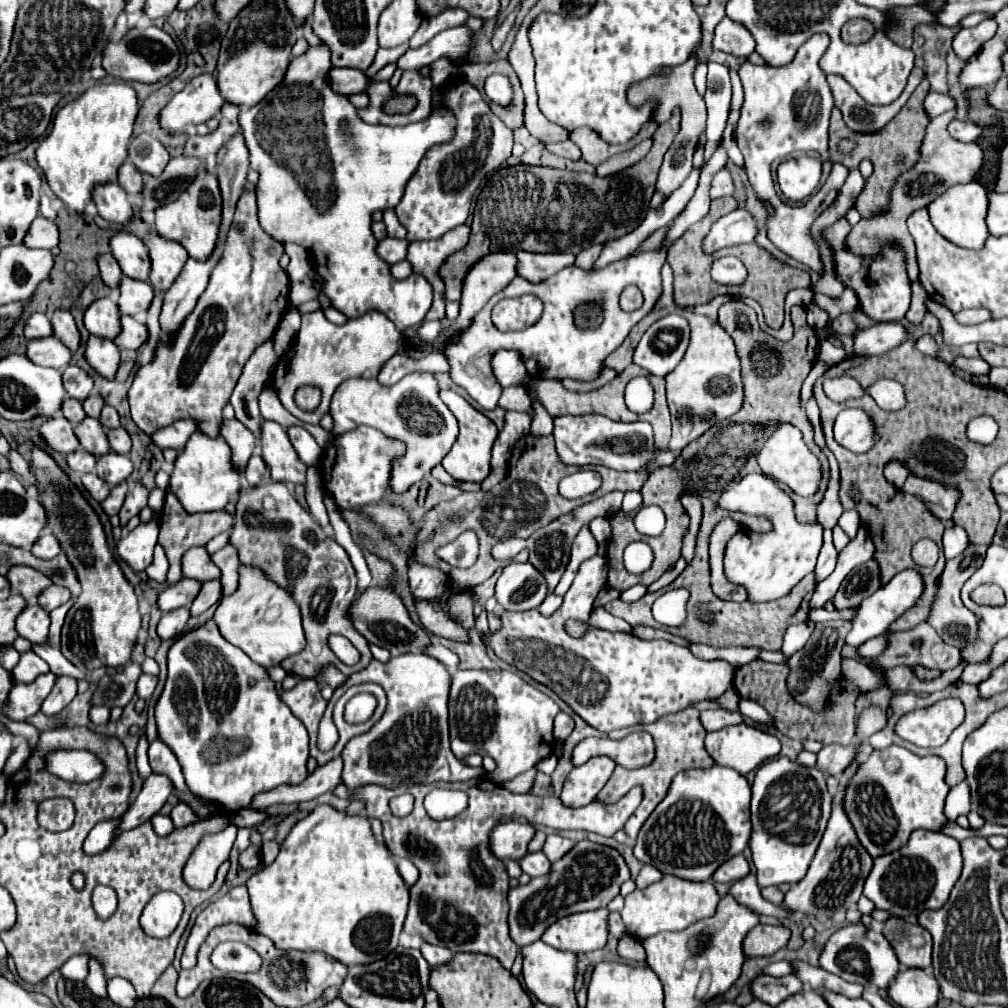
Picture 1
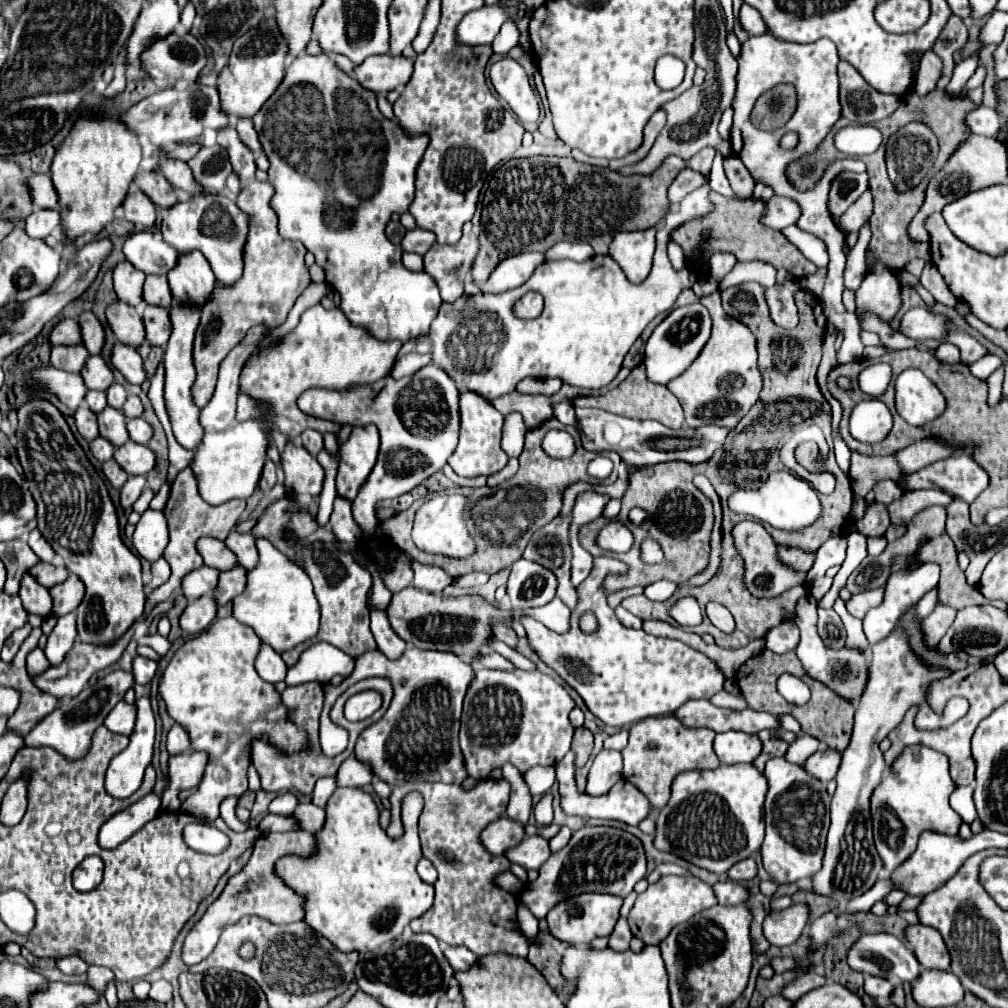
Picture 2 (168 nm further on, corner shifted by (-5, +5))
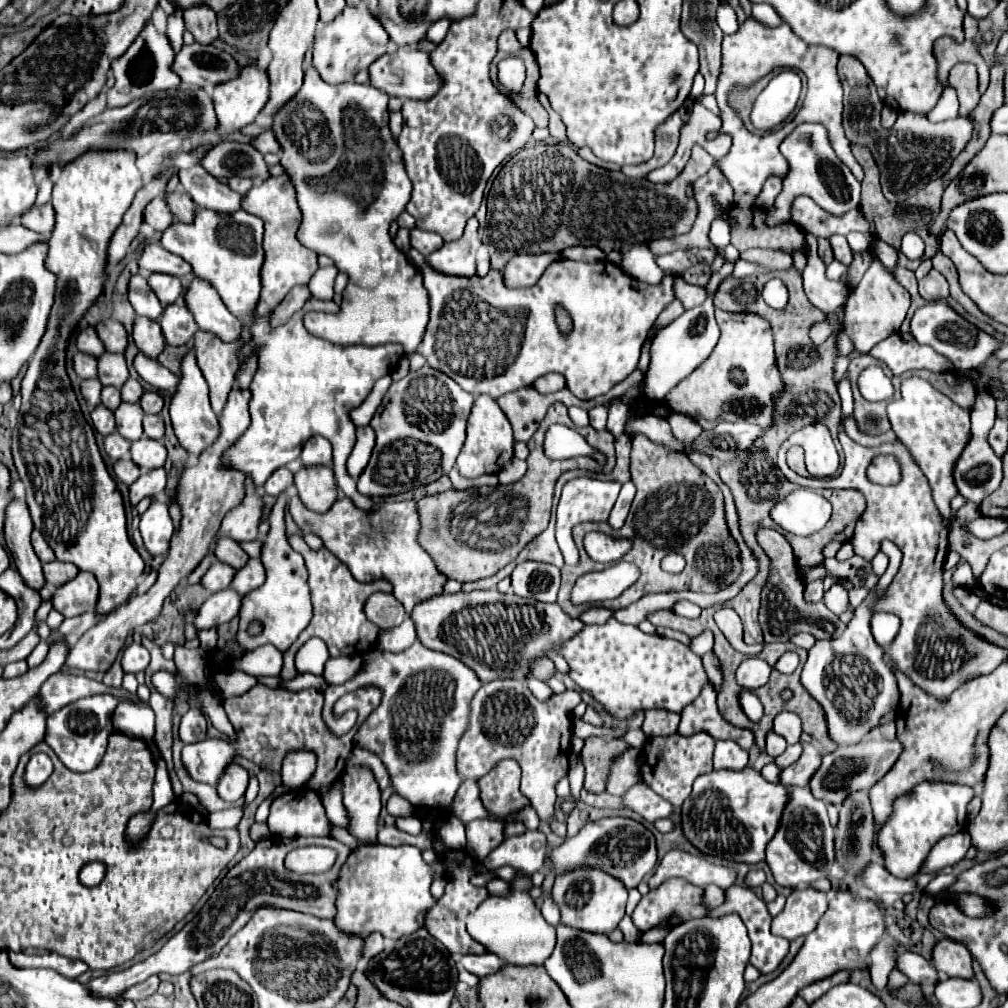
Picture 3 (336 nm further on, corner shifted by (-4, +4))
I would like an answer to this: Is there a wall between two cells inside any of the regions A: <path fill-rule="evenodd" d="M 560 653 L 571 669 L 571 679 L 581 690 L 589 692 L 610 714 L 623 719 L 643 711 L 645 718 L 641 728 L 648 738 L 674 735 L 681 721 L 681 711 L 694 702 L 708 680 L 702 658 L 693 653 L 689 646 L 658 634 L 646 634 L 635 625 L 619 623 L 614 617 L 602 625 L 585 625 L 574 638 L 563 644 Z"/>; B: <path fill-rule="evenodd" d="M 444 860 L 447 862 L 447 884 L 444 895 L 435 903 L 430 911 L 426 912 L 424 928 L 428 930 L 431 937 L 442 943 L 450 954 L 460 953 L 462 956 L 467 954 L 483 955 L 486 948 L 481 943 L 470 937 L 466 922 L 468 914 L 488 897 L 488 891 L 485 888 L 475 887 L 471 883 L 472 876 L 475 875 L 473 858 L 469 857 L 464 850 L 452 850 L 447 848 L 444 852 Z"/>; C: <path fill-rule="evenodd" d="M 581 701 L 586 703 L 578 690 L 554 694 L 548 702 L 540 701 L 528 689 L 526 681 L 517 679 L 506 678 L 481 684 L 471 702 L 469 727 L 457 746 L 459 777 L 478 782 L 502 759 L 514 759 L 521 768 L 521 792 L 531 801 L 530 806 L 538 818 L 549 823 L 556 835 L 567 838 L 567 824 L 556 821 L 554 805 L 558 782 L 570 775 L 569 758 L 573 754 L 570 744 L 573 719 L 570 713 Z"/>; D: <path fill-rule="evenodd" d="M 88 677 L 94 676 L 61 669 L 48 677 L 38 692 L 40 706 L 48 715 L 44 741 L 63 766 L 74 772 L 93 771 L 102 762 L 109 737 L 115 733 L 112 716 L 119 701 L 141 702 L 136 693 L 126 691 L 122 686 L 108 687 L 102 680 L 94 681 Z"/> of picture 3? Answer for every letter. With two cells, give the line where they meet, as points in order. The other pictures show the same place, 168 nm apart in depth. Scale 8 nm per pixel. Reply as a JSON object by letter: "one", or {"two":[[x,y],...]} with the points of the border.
{"A":{"two":[[643,711],[646,708],[666,708],[680,713]]},"B":"one","C":"one","D":{"two":[[119,700],[109,693],[95,694],[74,700],[48,715]]}}

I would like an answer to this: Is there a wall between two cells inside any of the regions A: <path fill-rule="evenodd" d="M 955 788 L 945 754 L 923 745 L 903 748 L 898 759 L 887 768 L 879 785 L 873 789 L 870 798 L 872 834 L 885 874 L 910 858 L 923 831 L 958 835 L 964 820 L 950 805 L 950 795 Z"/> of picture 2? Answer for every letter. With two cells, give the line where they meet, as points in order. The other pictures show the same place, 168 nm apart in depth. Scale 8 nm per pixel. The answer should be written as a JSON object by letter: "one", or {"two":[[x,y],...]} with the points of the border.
{"A":"one"}

